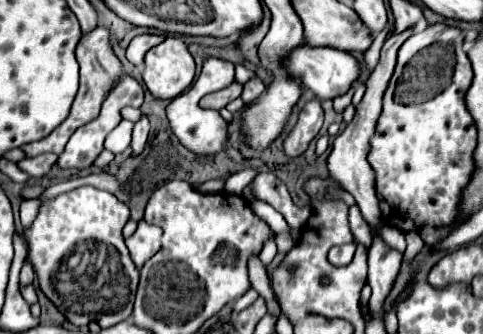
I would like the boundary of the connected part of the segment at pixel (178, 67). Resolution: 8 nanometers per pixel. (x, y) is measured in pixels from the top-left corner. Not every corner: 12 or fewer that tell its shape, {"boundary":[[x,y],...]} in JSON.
{"boundary":[[182,38],[148,50],[142,80],[154,98],[172,100],[194,80]]}

